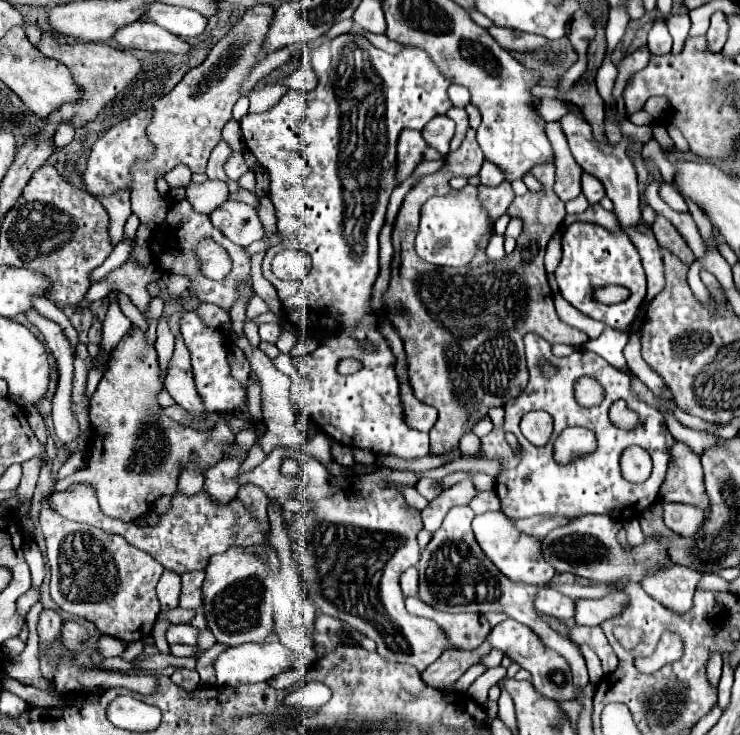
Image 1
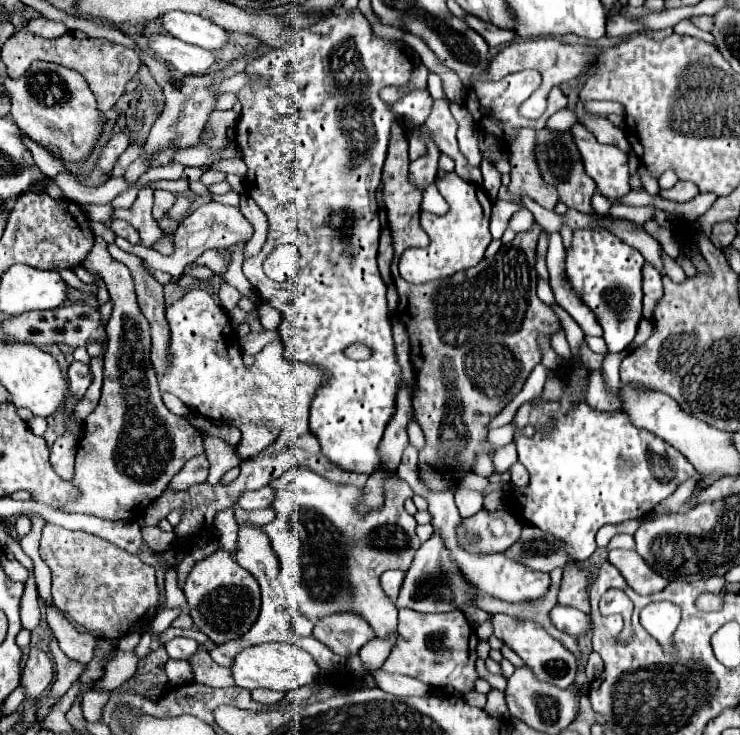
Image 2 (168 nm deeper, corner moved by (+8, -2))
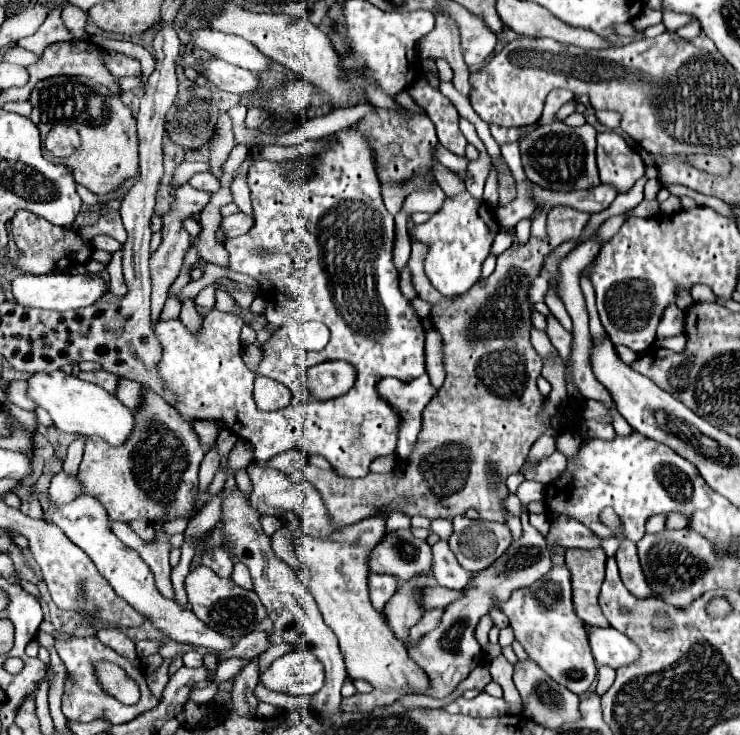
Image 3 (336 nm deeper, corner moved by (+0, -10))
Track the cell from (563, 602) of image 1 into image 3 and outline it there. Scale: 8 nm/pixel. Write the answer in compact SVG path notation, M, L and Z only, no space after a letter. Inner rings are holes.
M586 626L586 632L588 632L590 650L598 666L608 664L612 668L620 668L632 664L640 656L632 640L626 638L622 632L618 632L616 628Z

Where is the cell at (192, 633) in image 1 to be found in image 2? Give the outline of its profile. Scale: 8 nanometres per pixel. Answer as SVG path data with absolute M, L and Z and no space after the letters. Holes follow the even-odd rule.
M174 638L166 644L166 652L170 658L176 660L188 660L192 654L196 654L198 642L192 638Z

